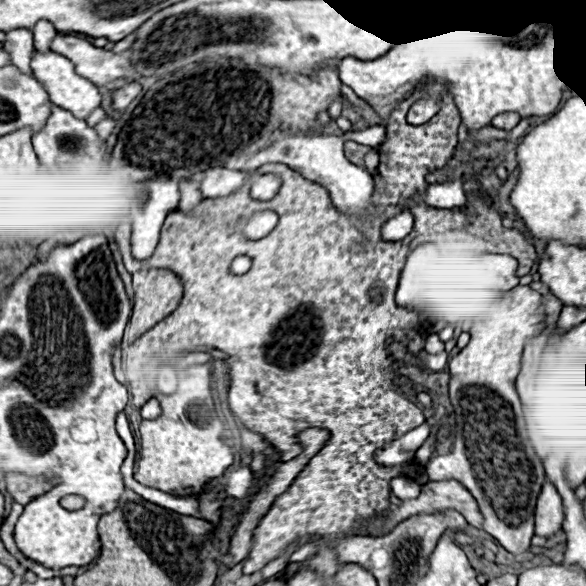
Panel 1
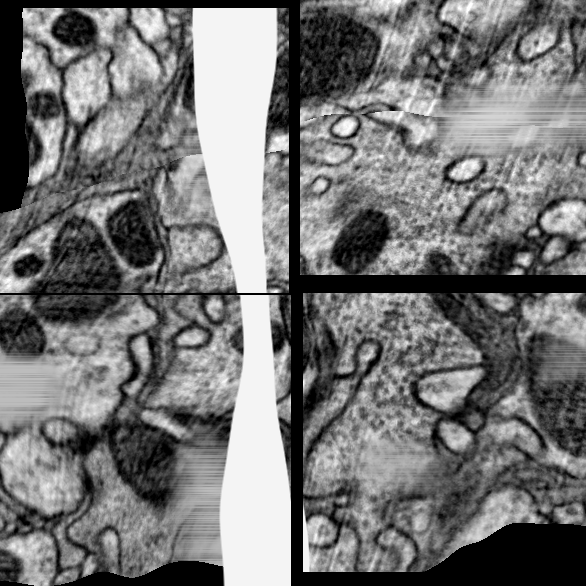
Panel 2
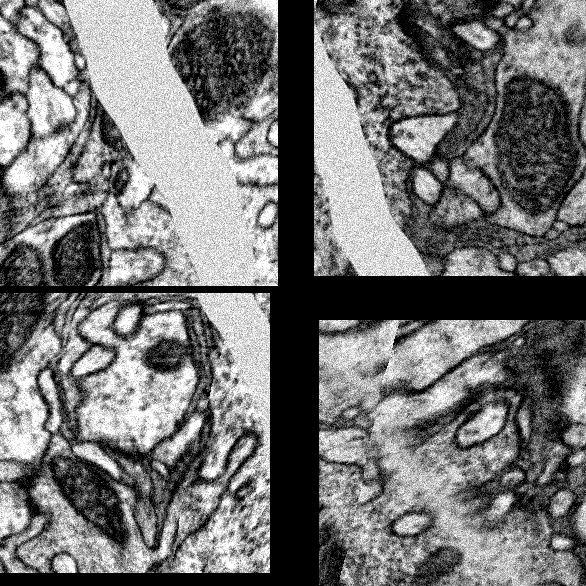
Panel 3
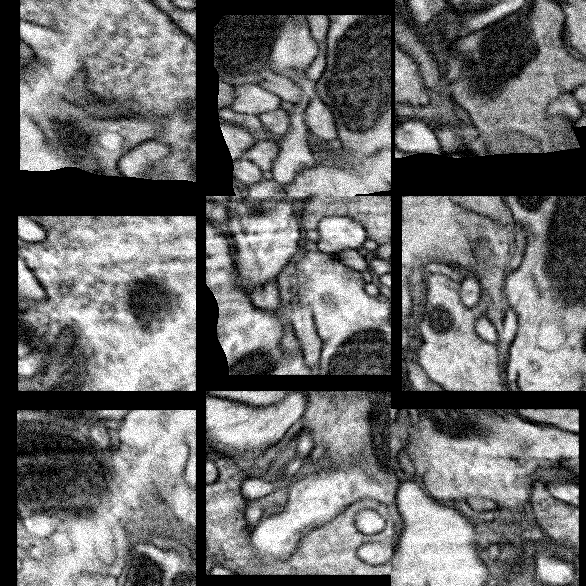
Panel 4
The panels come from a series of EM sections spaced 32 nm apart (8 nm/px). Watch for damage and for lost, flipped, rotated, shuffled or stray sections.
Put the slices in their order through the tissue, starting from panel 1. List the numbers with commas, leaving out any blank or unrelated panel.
1, 4, 2, 3

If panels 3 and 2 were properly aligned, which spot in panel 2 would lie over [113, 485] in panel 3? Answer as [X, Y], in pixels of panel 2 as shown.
[171, 445]

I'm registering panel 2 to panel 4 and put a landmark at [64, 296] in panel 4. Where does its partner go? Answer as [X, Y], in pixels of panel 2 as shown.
[439, 229]

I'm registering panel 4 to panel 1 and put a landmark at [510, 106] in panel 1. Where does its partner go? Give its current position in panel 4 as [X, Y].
[474, 492]

